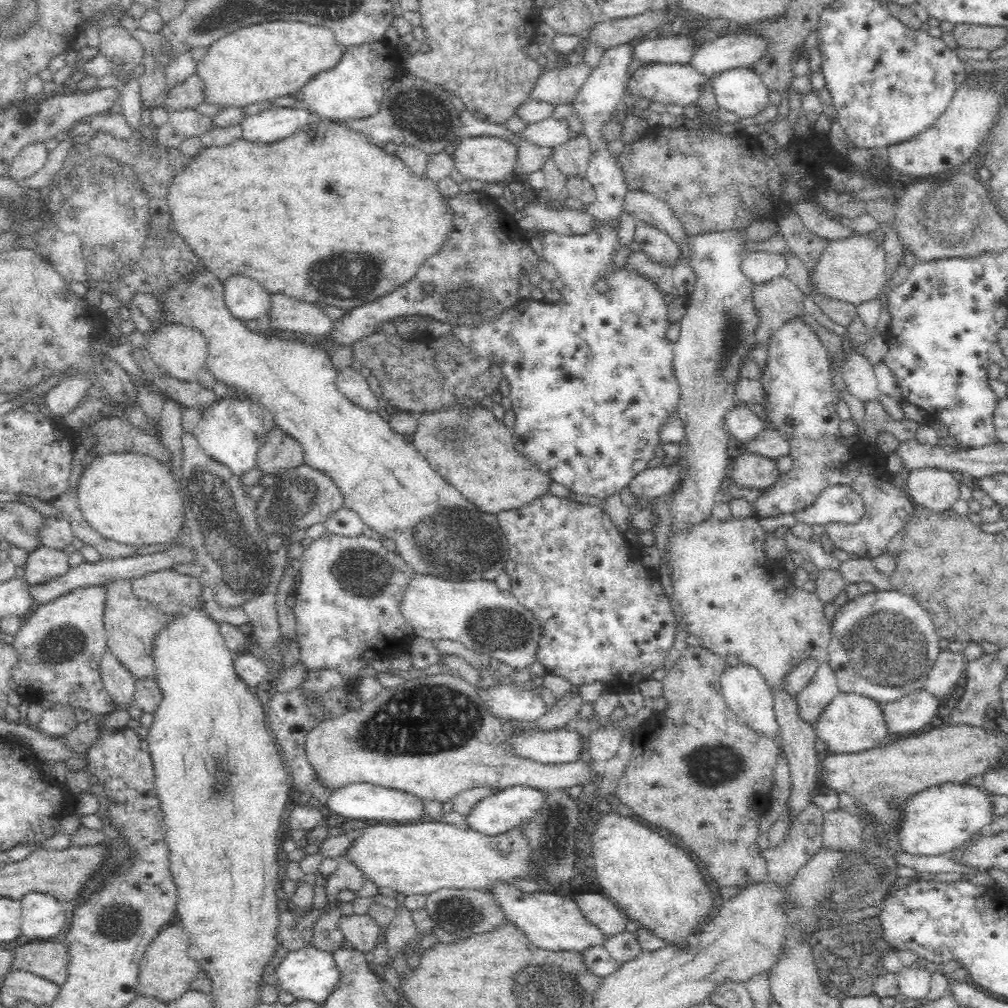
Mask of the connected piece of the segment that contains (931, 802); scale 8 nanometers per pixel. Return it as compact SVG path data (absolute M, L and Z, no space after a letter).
M945 782L925 788L922 792L911 795L911 799L905 804L905 823L901 826L901 845L904 852L919 854L920 856L935 856L950 852L978 830L987 831L988 825L995 820L993 795L985 790L981 783L970 786L962 782Z

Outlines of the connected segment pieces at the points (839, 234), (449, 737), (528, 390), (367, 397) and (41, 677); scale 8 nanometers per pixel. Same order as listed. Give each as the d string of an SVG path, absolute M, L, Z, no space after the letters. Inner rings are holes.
M805 197L799 199L800 201L792 204L792 208L794 208L795 213L802 219L804 226L813 234L829 241L855 236L876 238L876 232L874 230L864 235L859 235L859 233L852 230L852 227L842 226L840 222L822 215L809 199Z
M441 673L404 680L382 691L360 710L326 720L307 734L305 747L319 782L331 790L344 784L368 782L384 788L404 791L426 800L446 802L474 786L488 786L497 791L513 786L527 786L541 791L570 788L596 781L601 776L594 766L578 759L562 764L544 764L518 756L511 747L503 721L490 713L484 694L460 676Z
M608 225L577 237L555 237L548 233L539 236L542 241L543 260L554 266L557 270L557 276L564 284L560 302L537 304L527 302L527 299L520 299L516 306L510 307L505 314L500 315L493 322L484 324L484 326L451 327L451 336L455 340L460 340L464 346L478 353L478 355L497 364L501 368L503 376L510 381L509 398L512 403L511 408L516 416L512 437L517 451L528 456L534 464L537 464L538 468L544 469L554 482L562 484L568 491L603 500L606 496L620 493L632 478L648 468L646 464L654 457L655 449L661 444L660 439L658 439L658 428L660 428L662 420L674 415L675 405L678 404L679 388L676 388L675 380L671 376L673 342L666 337L666 332L671 324L668 320L666 301L664 294L652 286L652 282L644 279L638 273L630 273L630 271L624 270L608 271L617 248L617 231L610 229ZM602 278L607 279L608 285L607 290L600 293L594 289L594 285Z
M358 365L346 367L338 371L338 388L354 404L370 411L378 412L380 409L378 406L379 399L376 398L374 392L368 386L366 379L360 374L360 367Z
M106 586L78 588L52 602L39 605L38 610L26 620L26 624L13 637L14 649L18 649L22 658L13 669L9 682L11 690L19 694L22 701L39 703L50 700L68 703L82 710L90 710L94 715L109 716L119 710L118 703L106 690L99 669L102 654L107 650L107 632L104 625L106 596L108 596Z

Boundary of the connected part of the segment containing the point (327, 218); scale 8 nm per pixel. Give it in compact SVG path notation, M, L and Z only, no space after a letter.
M312 119L309 125L301 127L298 132L294 135L288 136L286 140L280 140L280 142L274 142L274 144L252 144L252 142L246 141L243 137L238 138L236 141L233 141L228 145L215 145L212 147L203 147L200 149L200 152L196 156L192 156L190 163L178 173L175 174L174 179L168 185L168 208L170 208L170 218L174 220L171 222L174 226L174 230L177 234L182 236L182 240L186 242L188 248L194 252L194 255L200 259L200 265L212 272L213 275L216 275L216 278L220 282L225 283L226 280L230 279L231 276L240 275L251 278L252 280L257 280L258 284L265 288L271 294L284 295L290 298L295 298L304 302L311 302L312 304L322 306L337 306L338 308L345 309L349 311L351 308L362 306L368 304L377 298L380 298L380 295L388 294L392 292L394 287L400 286L400 284L406 284L406 281L414 278L414 274L418 272L420 264L430 258L436 250L438 250L438 244L443 244L448 237L448 228L450 228L450 222L452 222L452 212L448 210L448 205L446 201L442 199L443 194L440 192L437 184L432 180L426 178L417 178L412 175L412 172L402 163L402 160L398 158L395 154L386 153L383 149L374 144L371 144L366 137L357 131L348 129L344 125L338 123L328 123L326 120Z

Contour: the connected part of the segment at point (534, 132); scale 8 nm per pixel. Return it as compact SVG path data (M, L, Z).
M553 117L536 123L528 123L526 128L515 136L519 136L521 140L526 140L535 146L547 148L565 144L571 139L568 135L566 119L559 122Z

